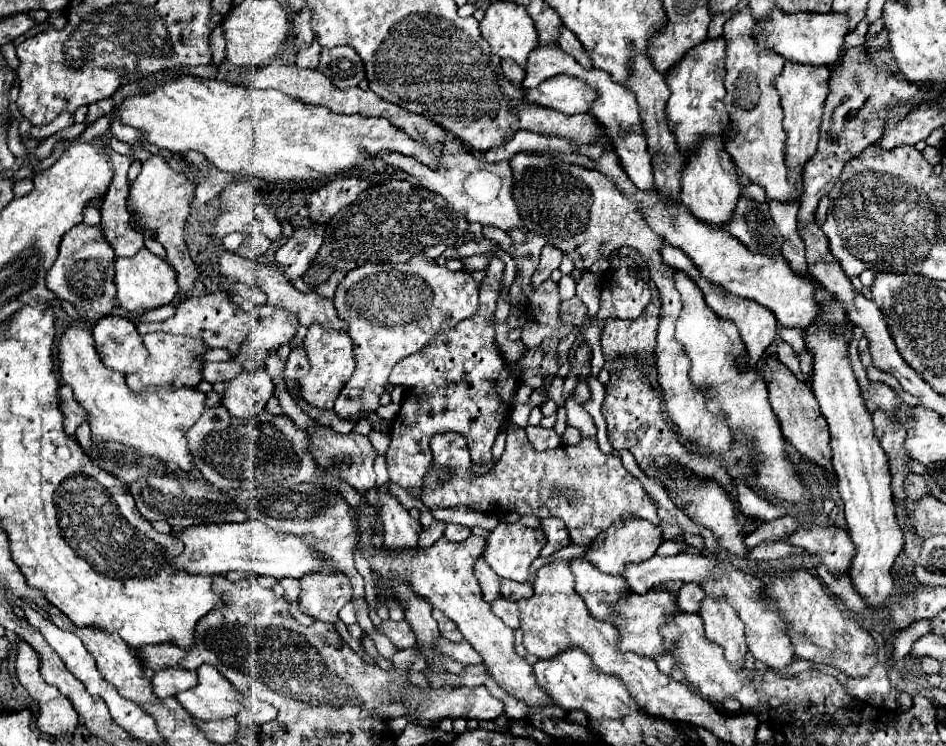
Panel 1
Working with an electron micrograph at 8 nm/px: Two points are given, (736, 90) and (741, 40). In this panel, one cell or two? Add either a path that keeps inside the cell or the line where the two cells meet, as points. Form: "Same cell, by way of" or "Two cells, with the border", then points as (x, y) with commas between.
Same cell, by way of (746, 74)

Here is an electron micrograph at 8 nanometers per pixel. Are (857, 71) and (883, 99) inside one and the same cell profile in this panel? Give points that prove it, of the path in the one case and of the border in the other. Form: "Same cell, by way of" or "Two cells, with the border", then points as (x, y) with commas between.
Same cell, by way of (872, 83)

